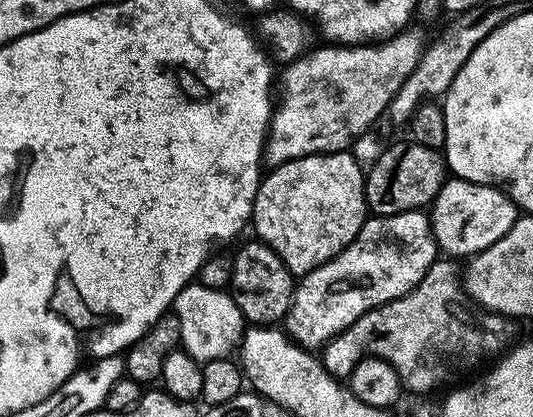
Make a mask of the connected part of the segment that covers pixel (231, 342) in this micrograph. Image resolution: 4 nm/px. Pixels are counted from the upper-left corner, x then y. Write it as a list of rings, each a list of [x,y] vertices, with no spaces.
[[[198,281],[185,286],[172,306],[178,317],[183,350],[201,365],[210,360],[227,358],[239,344],[246,329],[246,320],[227,290],[209,288]]]

